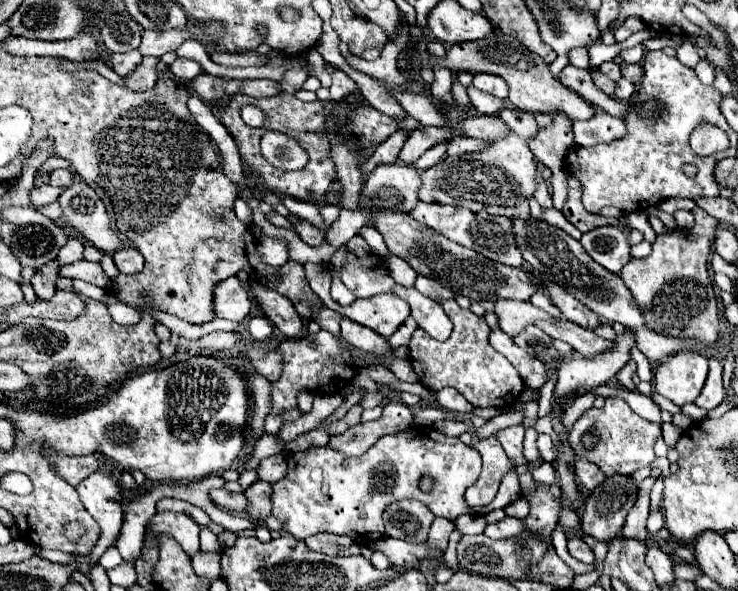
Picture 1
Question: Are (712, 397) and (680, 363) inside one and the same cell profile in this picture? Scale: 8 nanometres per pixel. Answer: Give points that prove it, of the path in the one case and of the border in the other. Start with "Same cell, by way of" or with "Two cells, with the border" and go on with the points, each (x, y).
Two cells, with the border (695, 403), (695, 400), (701, 395), (703, 386), (706, 382), (706, 377), (708, 376), (709, 357)

